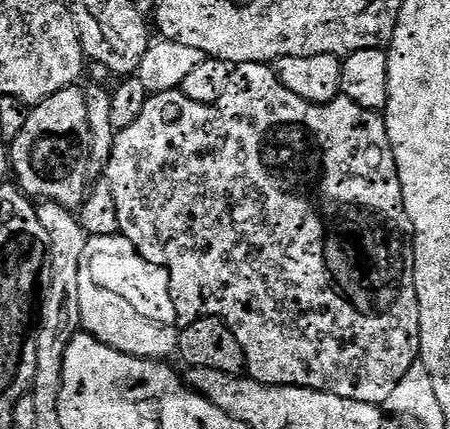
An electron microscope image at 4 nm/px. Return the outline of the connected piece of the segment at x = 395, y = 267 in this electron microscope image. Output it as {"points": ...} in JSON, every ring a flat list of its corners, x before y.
{"points":[[239,62,233,67,230,83,224,96,220,96,220,100,216,100,210,106,188,100,188,96,184,96,181,89,149,95,144,104,144,112,140,112,140,117,133,124,128,124,128,128,117,131,112,156,108,160,104,173,104,181,112,188,112,196,116,196,116,216,120,233,138,249,138,254,144,256,144,260,148,260,170,273,170,295,172,296,172,304,176,308,179,323,195,322,198,318,218,318,221,320,230,329,232,336,236,336,236,340,240,340,240,348,244,348,244,356,246,357,245,373,257,382,263,382,269,386,312,388,320,392,328,392,332,396,344,396,344,400,360,400,364,404,381,407,388,400,388,396,392,396,392,392,396,392,396,384,400,384,400,380,404,380,406,373,419,361,420,304,416,296,416,280,414,279,412,231,404,208,404,196,402,195,396,160,388,140,386,119,379,111,365,110,360,108,360,104,341,96,333,98,331,102,309,102,296,96,296,92,288,92,288,88,284,88,284,84,267,63]]}

